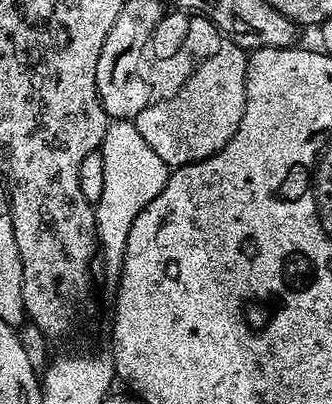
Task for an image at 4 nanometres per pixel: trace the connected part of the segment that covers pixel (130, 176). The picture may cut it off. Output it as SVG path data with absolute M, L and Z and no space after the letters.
M129 119L110 120L99 152L103 155L103 195L99 195L95 203L99 257L105 260L106 275L117 279L121 275L131 223L135 223L135 215L139 215L139 211L163 191L171 169L147 145L146 139Z

